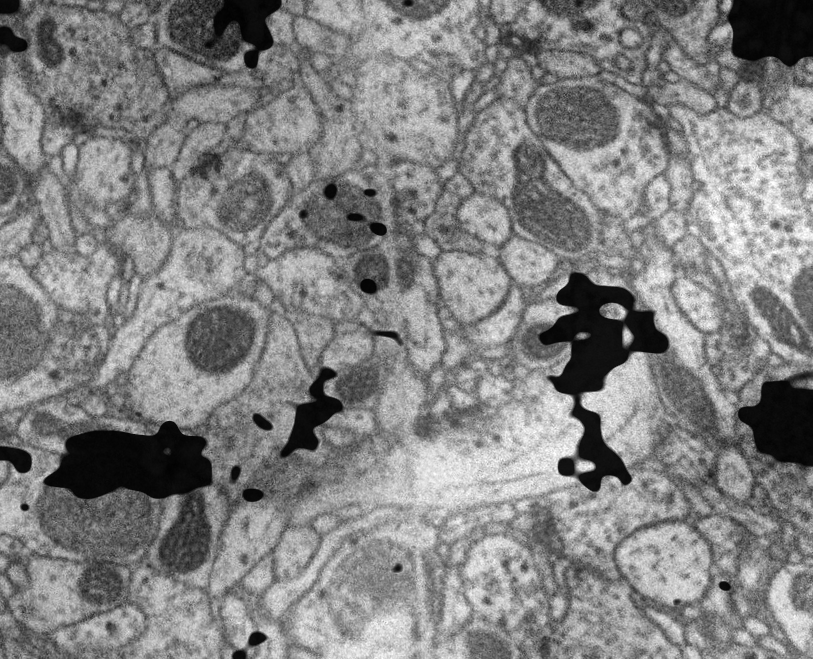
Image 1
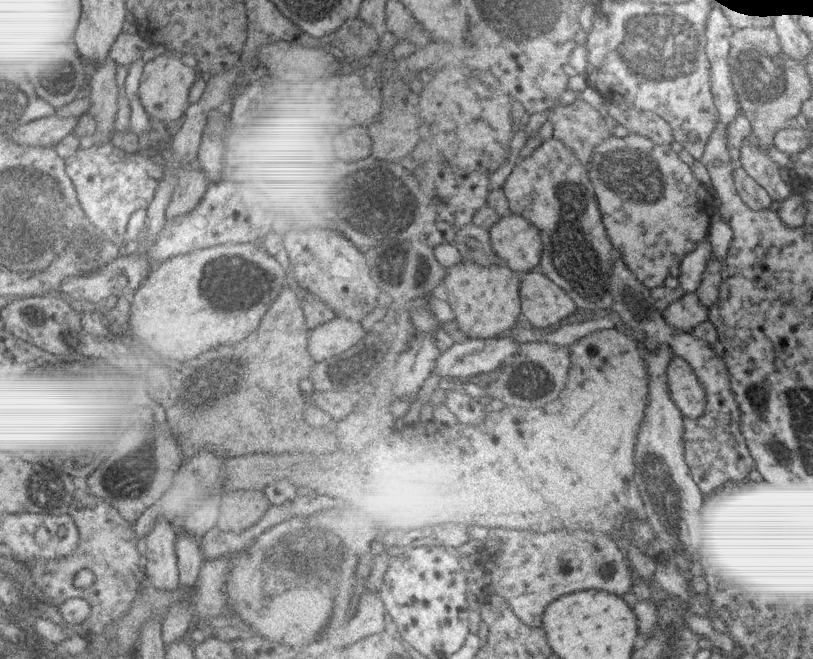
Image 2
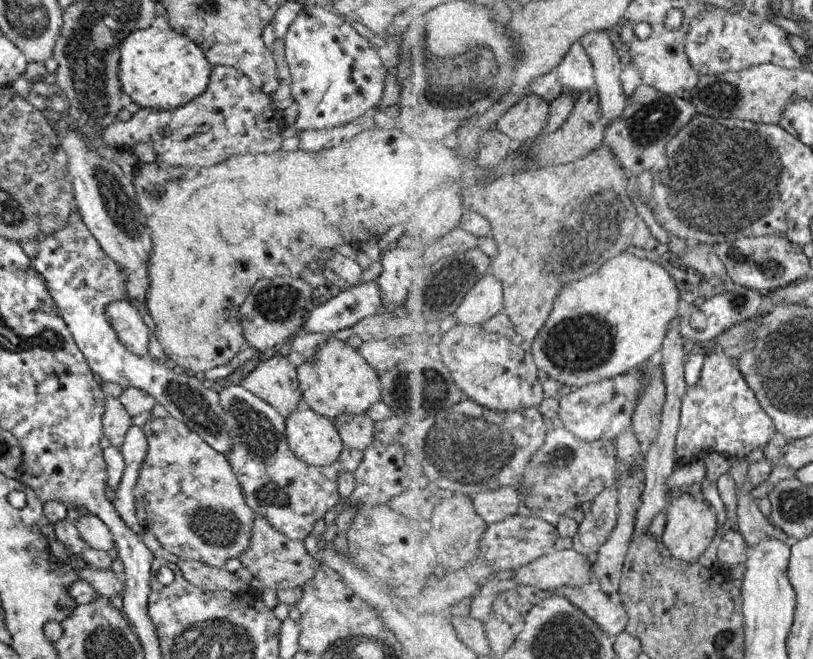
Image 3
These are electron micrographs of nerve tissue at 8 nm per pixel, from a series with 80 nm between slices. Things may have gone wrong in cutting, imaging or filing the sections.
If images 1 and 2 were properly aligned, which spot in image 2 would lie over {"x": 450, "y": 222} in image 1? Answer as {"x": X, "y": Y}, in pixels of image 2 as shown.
{"x": 479, "y": 239}

